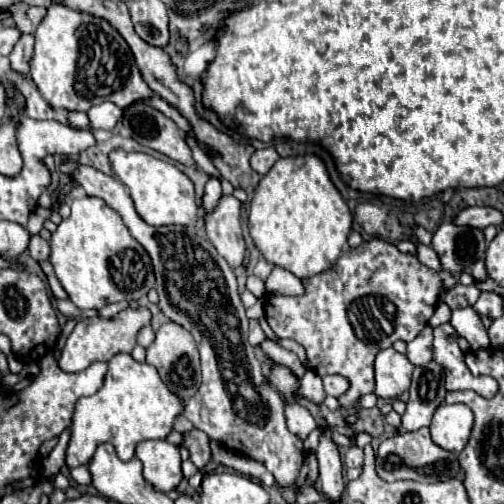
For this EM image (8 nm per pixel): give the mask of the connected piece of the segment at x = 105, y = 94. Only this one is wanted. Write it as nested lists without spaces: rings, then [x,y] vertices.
[[[53,3],[51,7],[47,7],[43,21],[37,25],[35,51],[29,61],[29,67],[31,67],[31,79],[35,81],[39,93],[45,97],[45,101],[51,107],[57,107],[57,109],[89,111],[89,107],[105,103],[105,101],[111,101],[117,107],[125,107],[137,99],[155,95],[147,87],[147,83],[141,79],[141,73],[139,73],[135,59],[133,59],[133,53],[117,29],[111,27],[101,17],[93,17],[89,13],[71,9],[63,3]]]

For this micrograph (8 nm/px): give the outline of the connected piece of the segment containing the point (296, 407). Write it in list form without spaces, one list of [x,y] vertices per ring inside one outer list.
[[[293,403],[293,405],[287,405],[285,407],[285,417],[287,417],[287,427],[289,431],[293,431],[299,439],[307,439],[309,433],[317,427],[315,419],[311,417],[311,413],[299,405],[299,403]]]

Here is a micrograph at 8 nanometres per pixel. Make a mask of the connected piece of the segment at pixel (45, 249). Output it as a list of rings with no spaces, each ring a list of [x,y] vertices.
[[[33,235],[31,237],[31,243],[29,243],[29,253],[31,253],[31,257],[35,259],[35,261],[49,261],[49,251],[51,251],[51,247],[49,247],[49,243],[45,241],[45,239],[41,239],[39,235]]]

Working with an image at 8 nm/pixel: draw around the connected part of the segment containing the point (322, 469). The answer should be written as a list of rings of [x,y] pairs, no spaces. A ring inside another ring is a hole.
[[[323,423],[319,427],[321,427],[319,447],[315,451],[319,459],[319,485],[327,497],[331,497],[333,501],[341,501],[345,483],[343,483],[343,461],[339,455],[339,447],[333,441],[333,431],[329,423]]]

